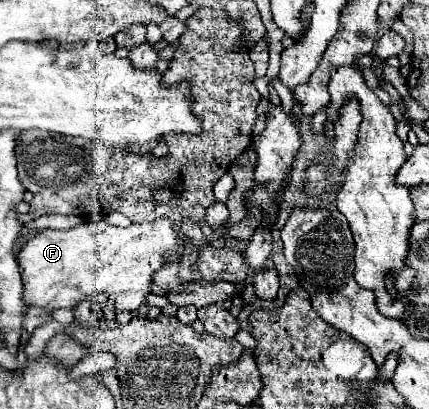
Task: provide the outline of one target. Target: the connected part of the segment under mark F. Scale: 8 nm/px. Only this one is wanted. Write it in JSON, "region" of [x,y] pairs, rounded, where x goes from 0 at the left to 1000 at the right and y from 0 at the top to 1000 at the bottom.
{"region":[[[364,535],[359,545],[322,545],[294,560],[261,555],[247,540],[228,545],[191,545],[182,555],[131,565],[103,560],[89,565],[42,619],[42,658],[56,692],[56,726],[65,751],[98,751],[107,765],[131,756],[177,756],[186,736],[219,731],[224,721],[247,721],[266,736],[266,760],[317,760],[340,741],[340,721],[350,716],[354,672],[378,653],[387,614],[415,614],[424,589],[415,570],[401,560],[396,535]]]}

